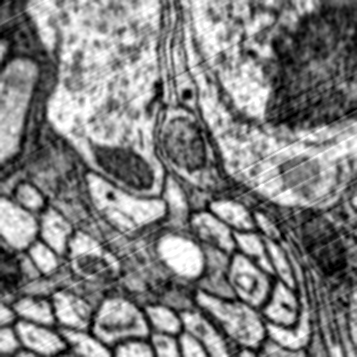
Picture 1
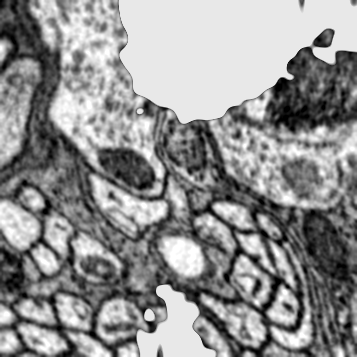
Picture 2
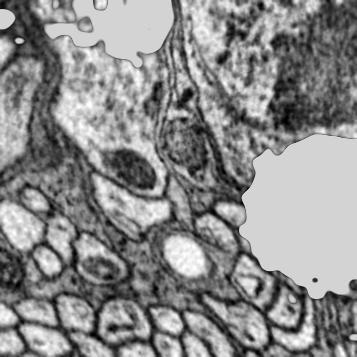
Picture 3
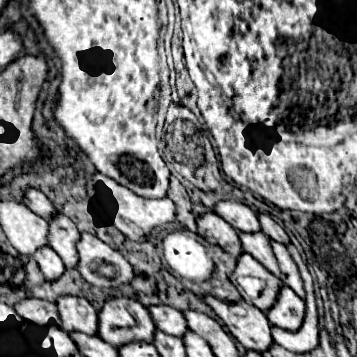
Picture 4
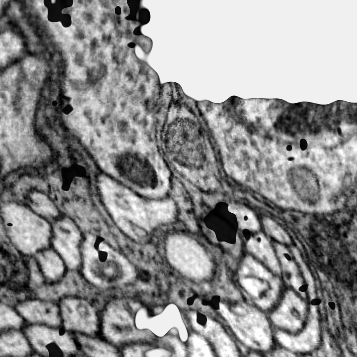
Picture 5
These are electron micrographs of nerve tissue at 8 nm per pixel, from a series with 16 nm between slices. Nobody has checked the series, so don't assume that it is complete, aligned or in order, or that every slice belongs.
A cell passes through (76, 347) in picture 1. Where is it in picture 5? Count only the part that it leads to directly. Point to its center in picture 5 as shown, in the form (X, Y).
(106, 354)

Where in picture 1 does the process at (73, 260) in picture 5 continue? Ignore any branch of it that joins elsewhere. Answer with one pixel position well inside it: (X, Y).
(54, 228)

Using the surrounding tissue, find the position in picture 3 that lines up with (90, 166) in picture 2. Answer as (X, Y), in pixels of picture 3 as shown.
(90, 166)

